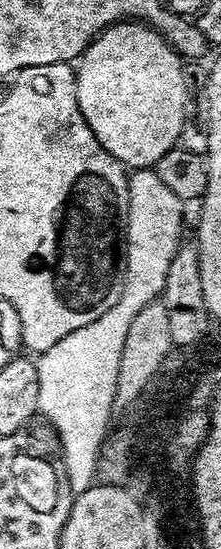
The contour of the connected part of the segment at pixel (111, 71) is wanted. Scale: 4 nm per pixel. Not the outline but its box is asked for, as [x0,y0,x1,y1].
[76,20,186,174]

